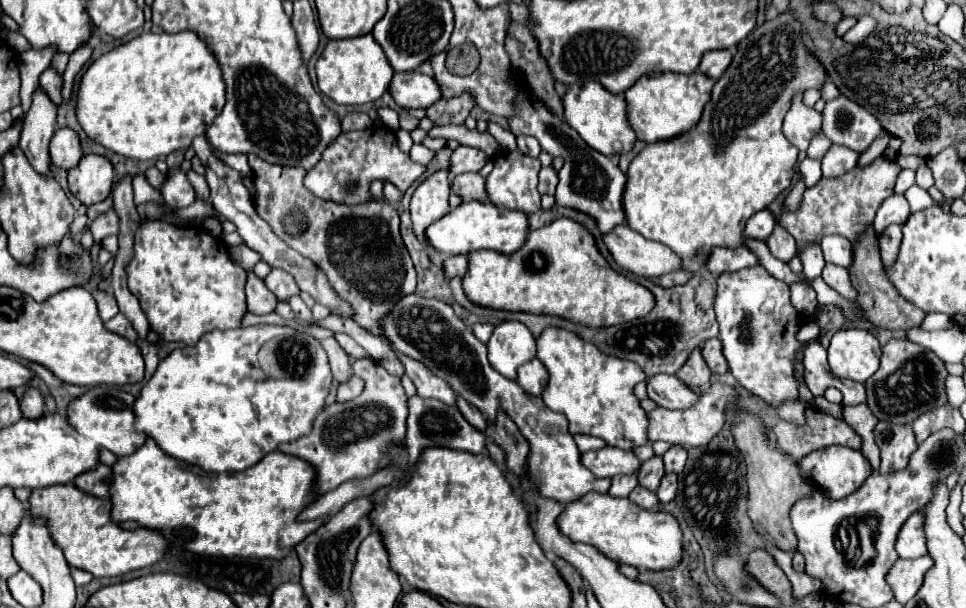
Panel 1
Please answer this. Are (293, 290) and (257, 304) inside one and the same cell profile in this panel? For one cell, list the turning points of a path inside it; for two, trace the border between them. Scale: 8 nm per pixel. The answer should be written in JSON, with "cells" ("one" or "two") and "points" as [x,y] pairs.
{"cells":"two","points":[[264,280],[265,285],[276,295],[276,298],[279,301]]}

